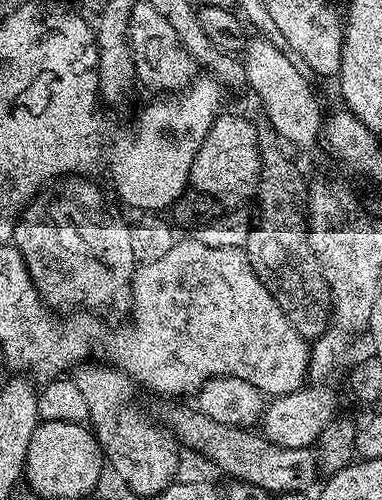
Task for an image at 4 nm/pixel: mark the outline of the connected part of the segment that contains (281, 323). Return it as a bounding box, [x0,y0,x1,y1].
[103,239,311,399]

